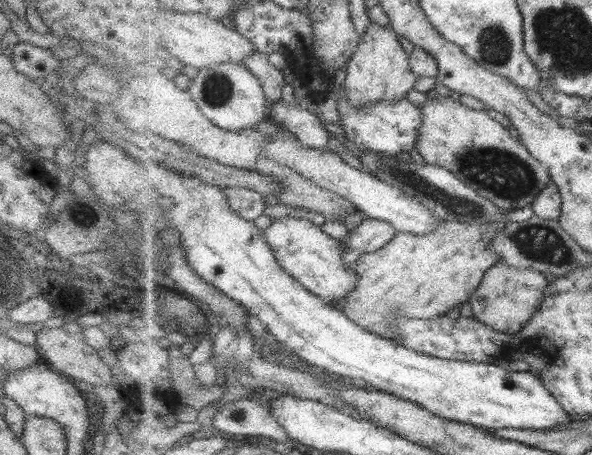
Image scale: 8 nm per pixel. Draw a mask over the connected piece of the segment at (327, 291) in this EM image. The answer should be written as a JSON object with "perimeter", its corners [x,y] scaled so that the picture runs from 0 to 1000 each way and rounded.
{"perimeter":[[[488,475],[461,484],[448,514],[473,582],[520,640],[566,675],[600,640],[606,600],[596,585],[581,582],[581,554],[586,549],[581,530],[563,525],[517,479]]]}

